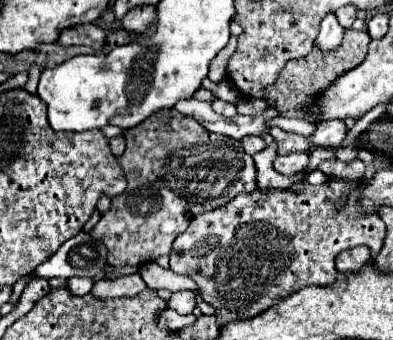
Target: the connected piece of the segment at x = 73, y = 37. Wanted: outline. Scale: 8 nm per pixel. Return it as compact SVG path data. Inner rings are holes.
M89 23L89 25L79 25L79 27L73 27L73 29L65 29L59 37L59 43L61 45L87 45L93 51L101 53L105 37L107 37L107 33L101 27Z

